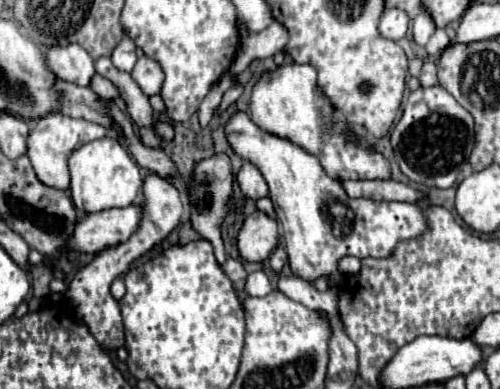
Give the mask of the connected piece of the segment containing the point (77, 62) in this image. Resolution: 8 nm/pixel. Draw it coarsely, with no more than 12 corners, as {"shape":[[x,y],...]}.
{"shape":[[79,45],[43,49],[63,81],[89,85],[93,57]]}

